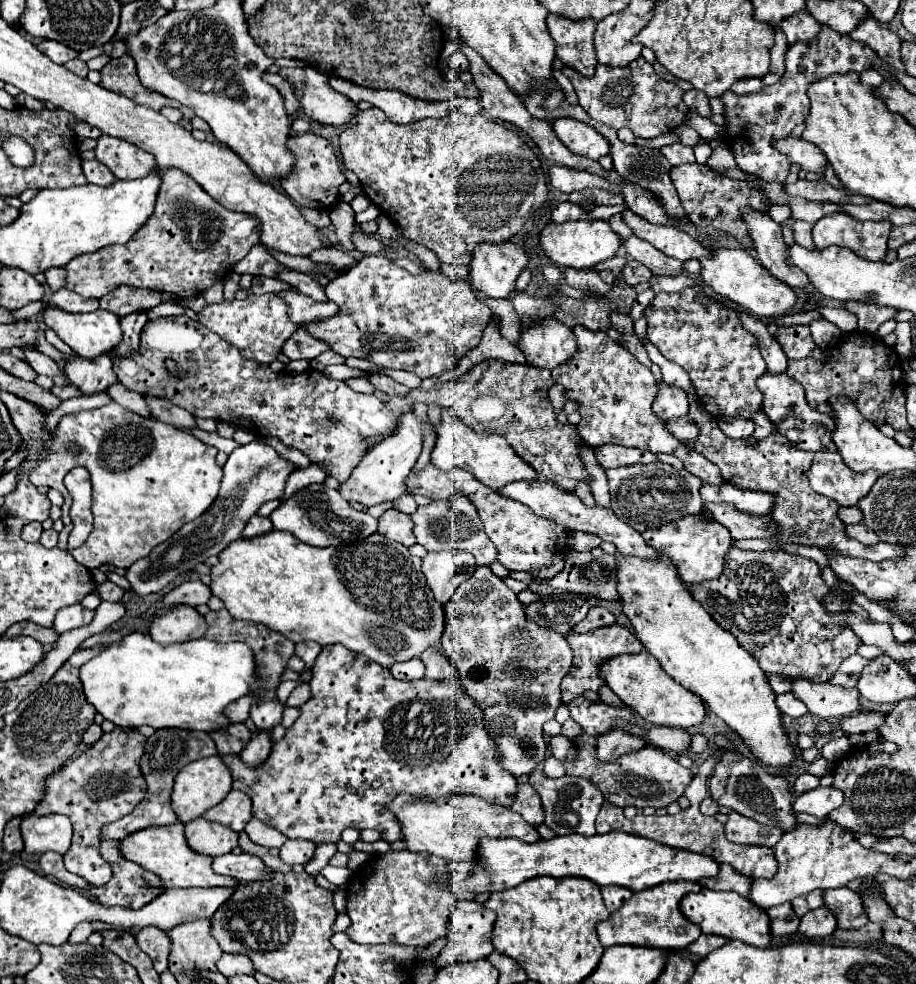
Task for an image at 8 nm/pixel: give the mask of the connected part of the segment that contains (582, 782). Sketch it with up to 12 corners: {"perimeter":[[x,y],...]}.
{"perimeter":[[584,777],[536,779],[544,823],[558,835],[596,835],[604,795]]}

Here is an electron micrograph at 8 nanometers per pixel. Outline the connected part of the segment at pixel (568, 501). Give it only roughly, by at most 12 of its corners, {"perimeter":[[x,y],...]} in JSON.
{"perimeter":[[510,483],[500,493],[568,531],[594,533],[622,555],[654,559],[612,509],[586,507],[552,483]]}

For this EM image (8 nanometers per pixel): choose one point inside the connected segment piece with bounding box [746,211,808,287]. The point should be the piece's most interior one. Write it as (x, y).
(772, 251)

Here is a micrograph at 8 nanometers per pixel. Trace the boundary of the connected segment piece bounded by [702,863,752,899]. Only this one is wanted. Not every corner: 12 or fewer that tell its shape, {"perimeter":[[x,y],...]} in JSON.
{"perimeter":[[722,863],[718,877],[702,879],[714,891],[748,899],[752,881]]}

